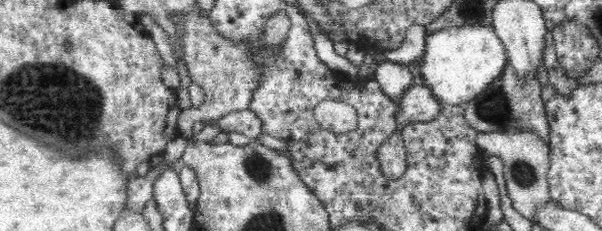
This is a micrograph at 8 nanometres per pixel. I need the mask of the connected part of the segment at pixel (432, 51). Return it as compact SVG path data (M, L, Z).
M471 25L437 30L426 38L421 74L437 102L453 105L477 98L495 82L508 64L505 45L491 25Z

